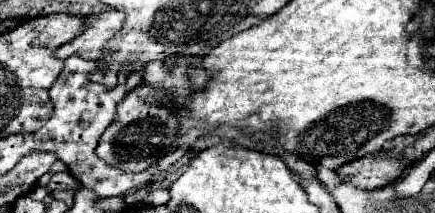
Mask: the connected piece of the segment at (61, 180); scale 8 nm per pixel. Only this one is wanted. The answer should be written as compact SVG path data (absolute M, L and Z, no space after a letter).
M68 171L65 172L56 173L51 177L49 183L45 186L49 193L51 193L53 190L56 189L63 190L77 189L78 183L75 180L75 178L73 178L71 174L68 173Z

